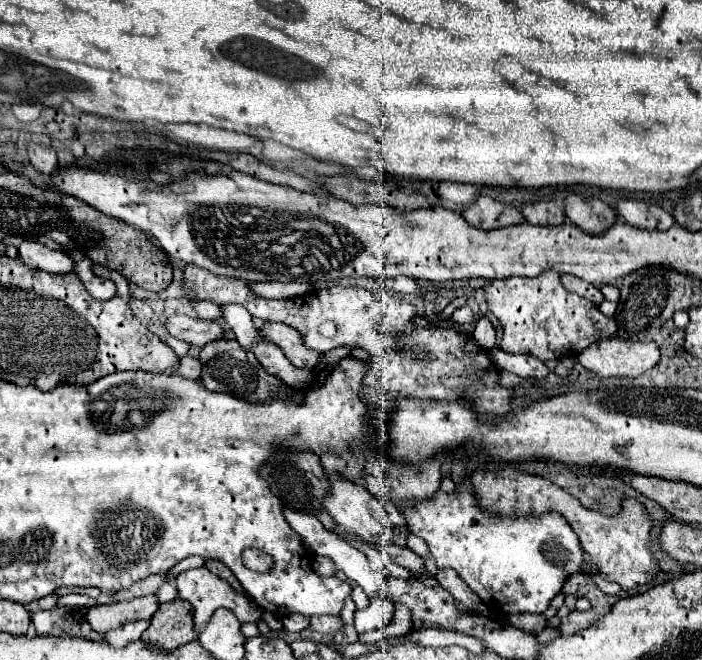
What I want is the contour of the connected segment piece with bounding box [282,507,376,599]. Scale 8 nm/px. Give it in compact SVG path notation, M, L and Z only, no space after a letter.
M282 507L282 513L284 513L288 525L302 537L302 543L304 543L314 555L324 555L324 557L332 559L332 563L336 565L336 569L344 571L346 577L354 579L354 581L364 589L364 593L366 593L370 599L376 595L376 581L374 581L374 577L372 577L374 571L372 571L372 567L370 567L370 561L366 559L366 555L364 555L362 551L350 547L350 545L348 545L344 539L340 539L334 531L324 529L324 525L316 519L316 515L310 515L310 513L306 513L306 511L294 511L294 509L288 509L288 507Z

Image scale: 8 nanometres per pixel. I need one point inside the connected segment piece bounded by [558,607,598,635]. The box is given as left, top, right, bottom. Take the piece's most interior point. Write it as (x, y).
(577, 620)

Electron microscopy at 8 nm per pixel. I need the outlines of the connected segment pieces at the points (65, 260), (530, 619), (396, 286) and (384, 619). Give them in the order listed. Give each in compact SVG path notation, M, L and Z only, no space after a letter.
M24 241L18 247L20 259L32 267L32 269L42 269L48 273L70 273L74 269L74 261L68 253L62 249L48 249L46 245L38 241Z
M512 615L508 621L516 627L524 627L528 633L538 633L546 627L546 617L544 615Z
M398 277L398 279L388 279L386 281L386 287L398 291L398 293L416 293L418 291L418 285L414 279L408 279L408 277Z
M374 597L370 605L354 615L354 627L358 633L368 633L390 625L394 615L394 603L388 597Z

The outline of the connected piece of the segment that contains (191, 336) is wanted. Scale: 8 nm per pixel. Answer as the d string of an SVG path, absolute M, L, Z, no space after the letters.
M172 315L166 321L166 329L172 337L198 347L222 337L222 327L216 321L202 321L186 315Z

